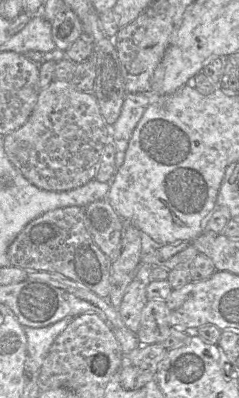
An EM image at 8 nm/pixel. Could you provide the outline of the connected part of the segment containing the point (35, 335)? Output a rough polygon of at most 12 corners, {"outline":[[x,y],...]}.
{"outline":[[74,317],[42,328],[25,327],[29,373],[39,373],[58,335]]}

